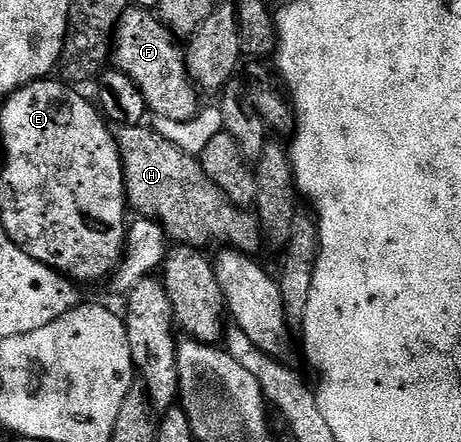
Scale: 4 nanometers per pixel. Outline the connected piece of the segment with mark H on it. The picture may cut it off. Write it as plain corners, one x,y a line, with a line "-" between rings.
117,127
114,132
124,171
127,207
131,211
133,208
137,217
155,218
163,225
165,237
180,246
204,250
211,240
220,244
216,246
228,246
233,243
232,236
248,239
252,244
261,243
262,233
255,215
248,210
239,214
233,211
234,206
208,176
201,175
200,182
188,189
192,172
200,172
199,159
195,155
187,156
174,141
146,127

